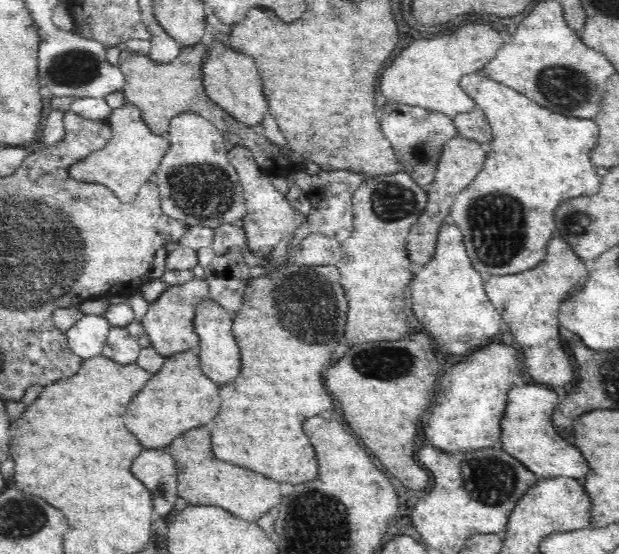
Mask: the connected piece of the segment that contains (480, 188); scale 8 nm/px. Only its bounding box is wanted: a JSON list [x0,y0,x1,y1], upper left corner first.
[448,72,600,276]

